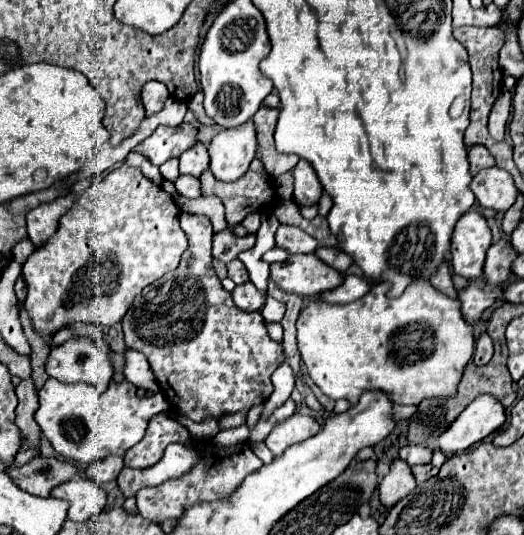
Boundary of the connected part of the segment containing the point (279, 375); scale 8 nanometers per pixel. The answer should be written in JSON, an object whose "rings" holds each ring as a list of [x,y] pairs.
{"rings":[[[285,362],[273,373],[271,381],[274,386],[273,393],[263,404],[261,417],[267,419],[272,412],[281,406],[291,395],[295,385],[295,376],[291,367]]]}

